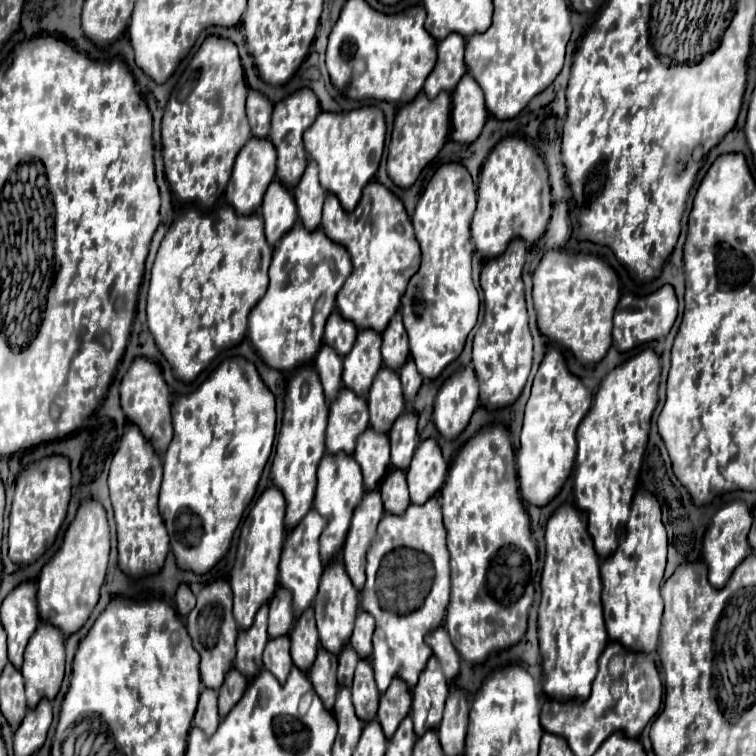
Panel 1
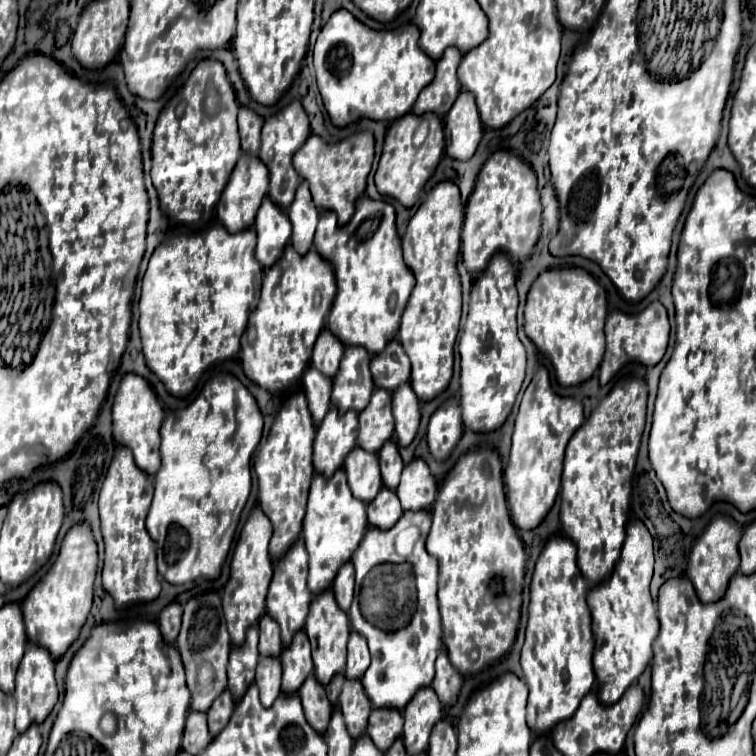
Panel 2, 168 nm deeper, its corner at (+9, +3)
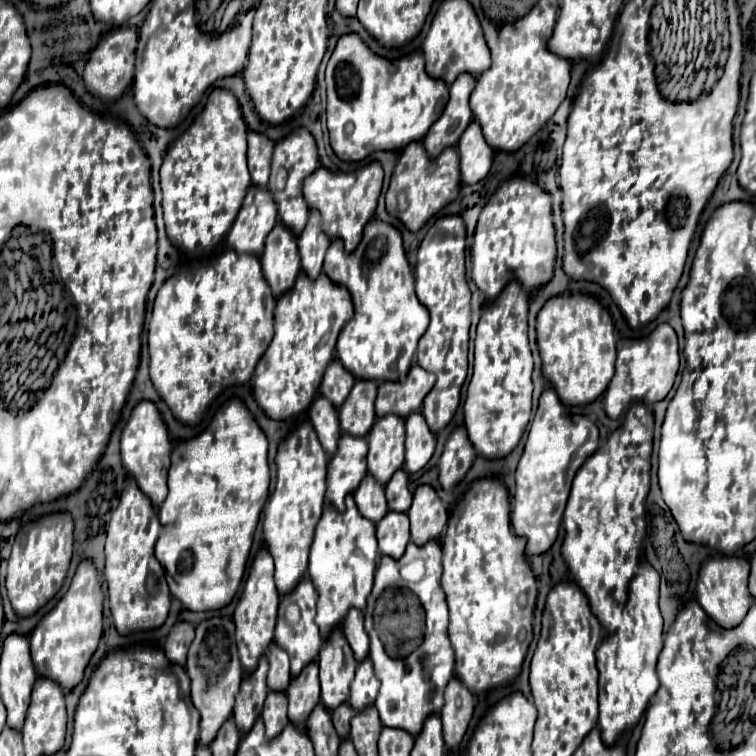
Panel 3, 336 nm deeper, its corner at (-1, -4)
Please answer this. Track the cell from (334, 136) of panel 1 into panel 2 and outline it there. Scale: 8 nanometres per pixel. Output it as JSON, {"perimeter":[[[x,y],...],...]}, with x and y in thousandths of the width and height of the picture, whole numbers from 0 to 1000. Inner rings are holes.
{"perimeter":[[[471,176],[444,192],[429,189],[421,179],[410,179],[389,208],[389,224],[410,245],[418,274],[429,279],[442,279],[447,284],[450,298],[458,298],[466,290],[471,263],[481,258],[492,213],[495,213],[492,176]]]}

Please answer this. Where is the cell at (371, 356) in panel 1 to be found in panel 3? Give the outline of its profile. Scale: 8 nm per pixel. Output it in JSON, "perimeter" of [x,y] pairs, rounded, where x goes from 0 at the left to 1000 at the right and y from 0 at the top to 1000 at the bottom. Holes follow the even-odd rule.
{"perimeter":[[[471,503],[466,519],[447,540],[450,563],[466,577],[484,577],[497,556],[495,529],[500,519],[497,503]]]}

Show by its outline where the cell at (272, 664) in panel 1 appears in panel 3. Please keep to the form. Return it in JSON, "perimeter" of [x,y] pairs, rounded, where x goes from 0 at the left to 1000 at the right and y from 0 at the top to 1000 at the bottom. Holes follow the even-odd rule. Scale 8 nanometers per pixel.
{"perimeter":[[[354,915],[352,929],[349,929],[349,939],[347,939],[354,976],[368,974],[368,968],[373,968],[373,963],[381,958],[378,931],[381,931],[378,915]]]}

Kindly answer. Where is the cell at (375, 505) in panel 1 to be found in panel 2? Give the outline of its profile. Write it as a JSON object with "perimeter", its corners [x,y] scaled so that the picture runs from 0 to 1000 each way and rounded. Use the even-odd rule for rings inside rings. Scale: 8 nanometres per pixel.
{"perimeter":[[[458,745],[447,755],[447,763],[439,774],[439,782],[442,782],[442,790],[447,795],[447,803],[460,811],[460,800],[466,800],[466,790],[468,790],[468,750],[463,745]]]}

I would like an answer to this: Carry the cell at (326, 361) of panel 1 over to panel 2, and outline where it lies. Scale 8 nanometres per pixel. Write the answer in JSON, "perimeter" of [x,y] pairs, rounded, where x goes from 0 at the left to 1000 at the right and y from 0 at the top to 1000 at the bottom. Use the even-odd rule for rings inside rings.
{"perimeter":[[[410,485],[399,499],[399,515],[407,528],[407,541],[413,546],[415,562],[423,562],[423,557],[429,554],[429,546],[434,546],[437,541],[439,504],[423,491],[418,491],[415,485]]]}

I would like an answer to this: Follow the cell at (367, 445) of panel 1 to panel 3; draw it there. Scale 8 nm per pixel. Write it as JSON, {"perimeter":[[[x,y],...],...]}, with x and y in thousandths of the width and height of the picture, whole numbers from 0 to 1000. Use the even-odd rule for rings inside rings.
{"perimeter":[[[484,627],[484,632],[471,646],[468,661],[471,661],[476,680],[492,690],[500,690],[513,677],[508,643],[500,640],[500,635],[495,635],[495,630],[489,630],[489,627]]]}

